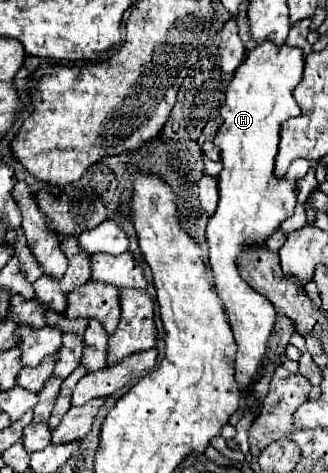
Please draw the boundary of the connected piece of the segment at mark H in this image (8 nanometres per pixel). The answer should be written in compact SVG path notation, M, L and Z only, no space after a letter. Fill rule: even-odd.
M265 42L257 46L245 62L235 70L233 80L227 86L225 104L221 106L223 124L217 130L215 146L221 148L223 170L219 174L219 206L209 220L209 262L215 274L215 290L231 320L237 356L235 356L235 380L239 386L249 386L261 366L267 352L267 340L275 324L273 304L257 294L245 280L241 280L235 258L251 248L265 244L267 236L293 214L297 204L295 182L285 182L275 176L275 156L279 144L279 128L291 118L299 116L299 106L293 98L293 88L301 82L303 52L283 44L281 48Z

